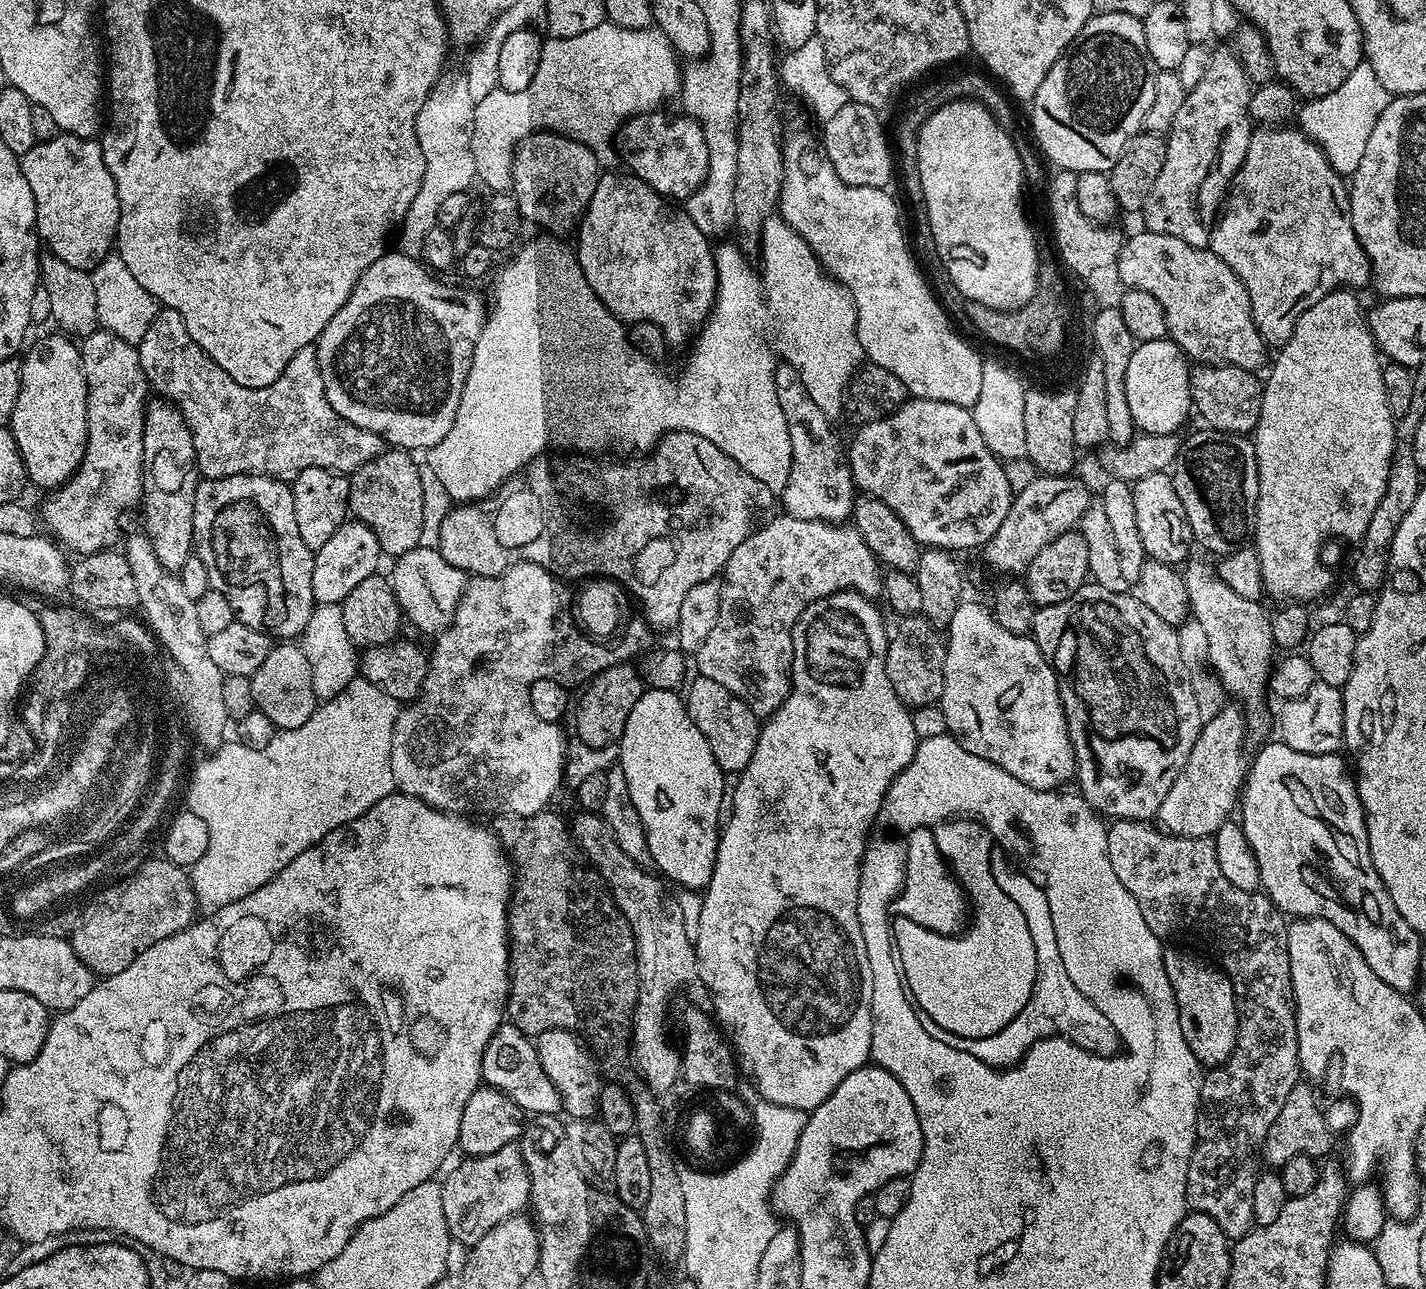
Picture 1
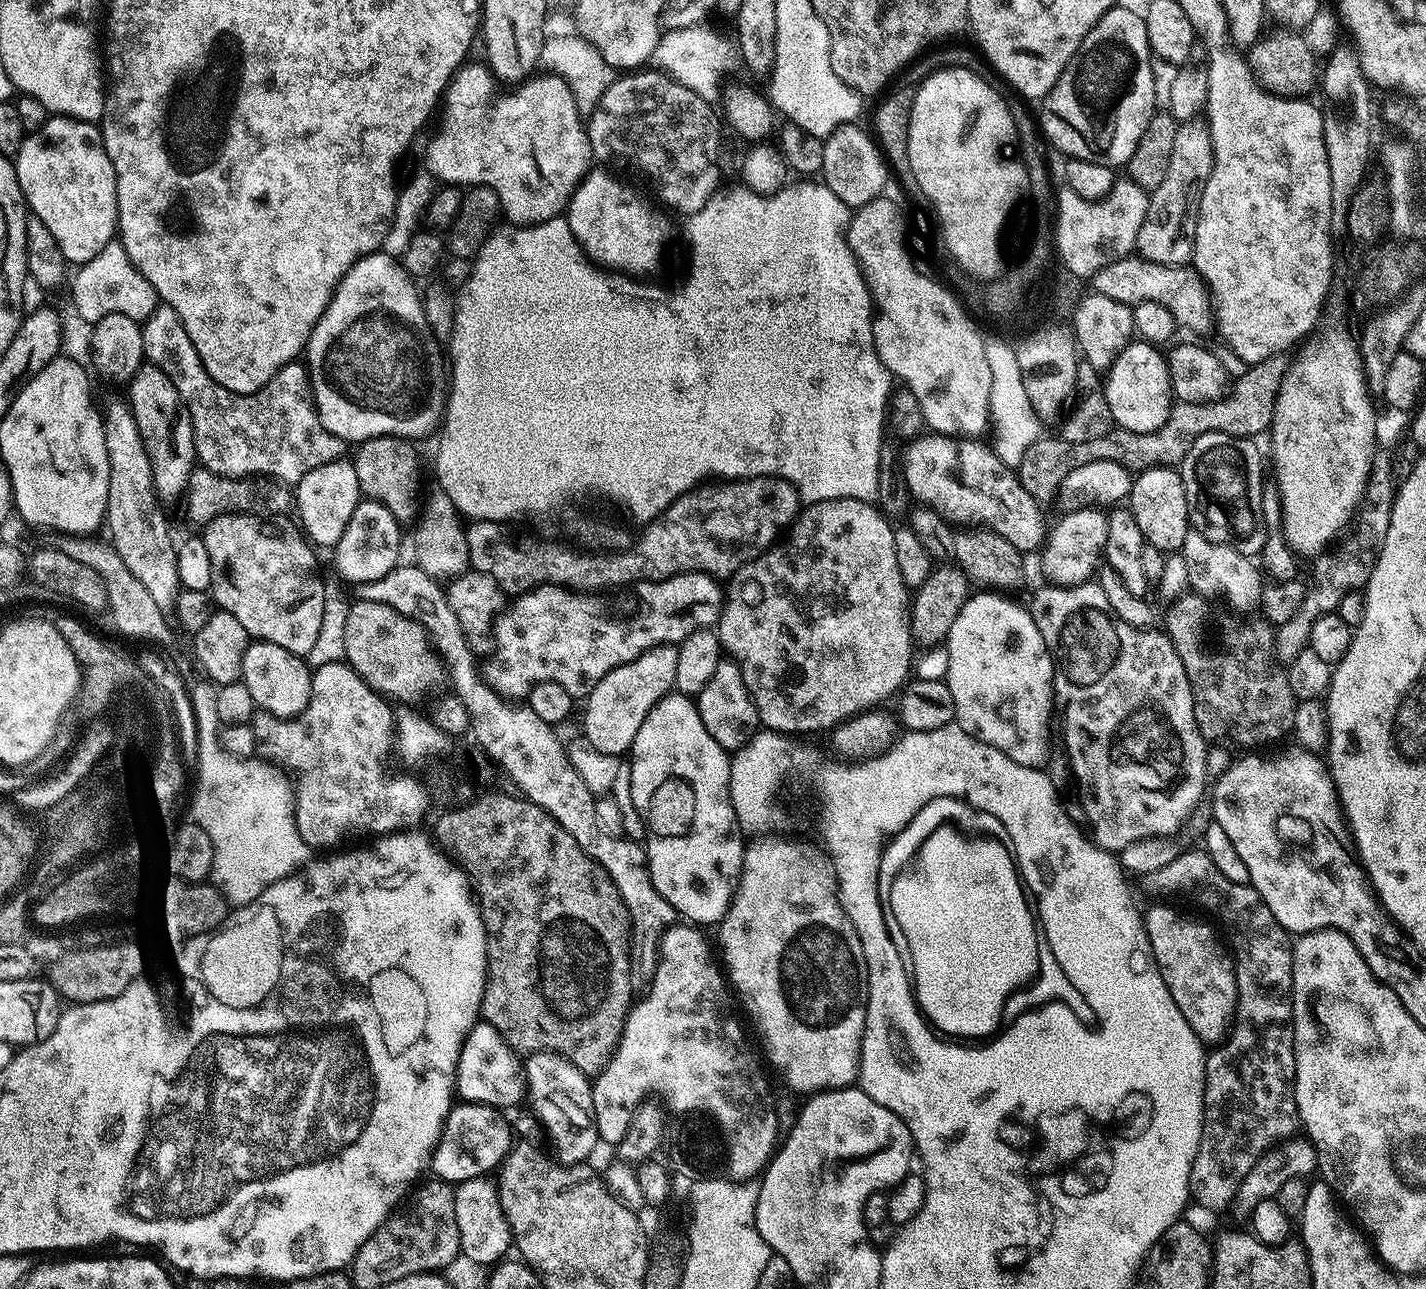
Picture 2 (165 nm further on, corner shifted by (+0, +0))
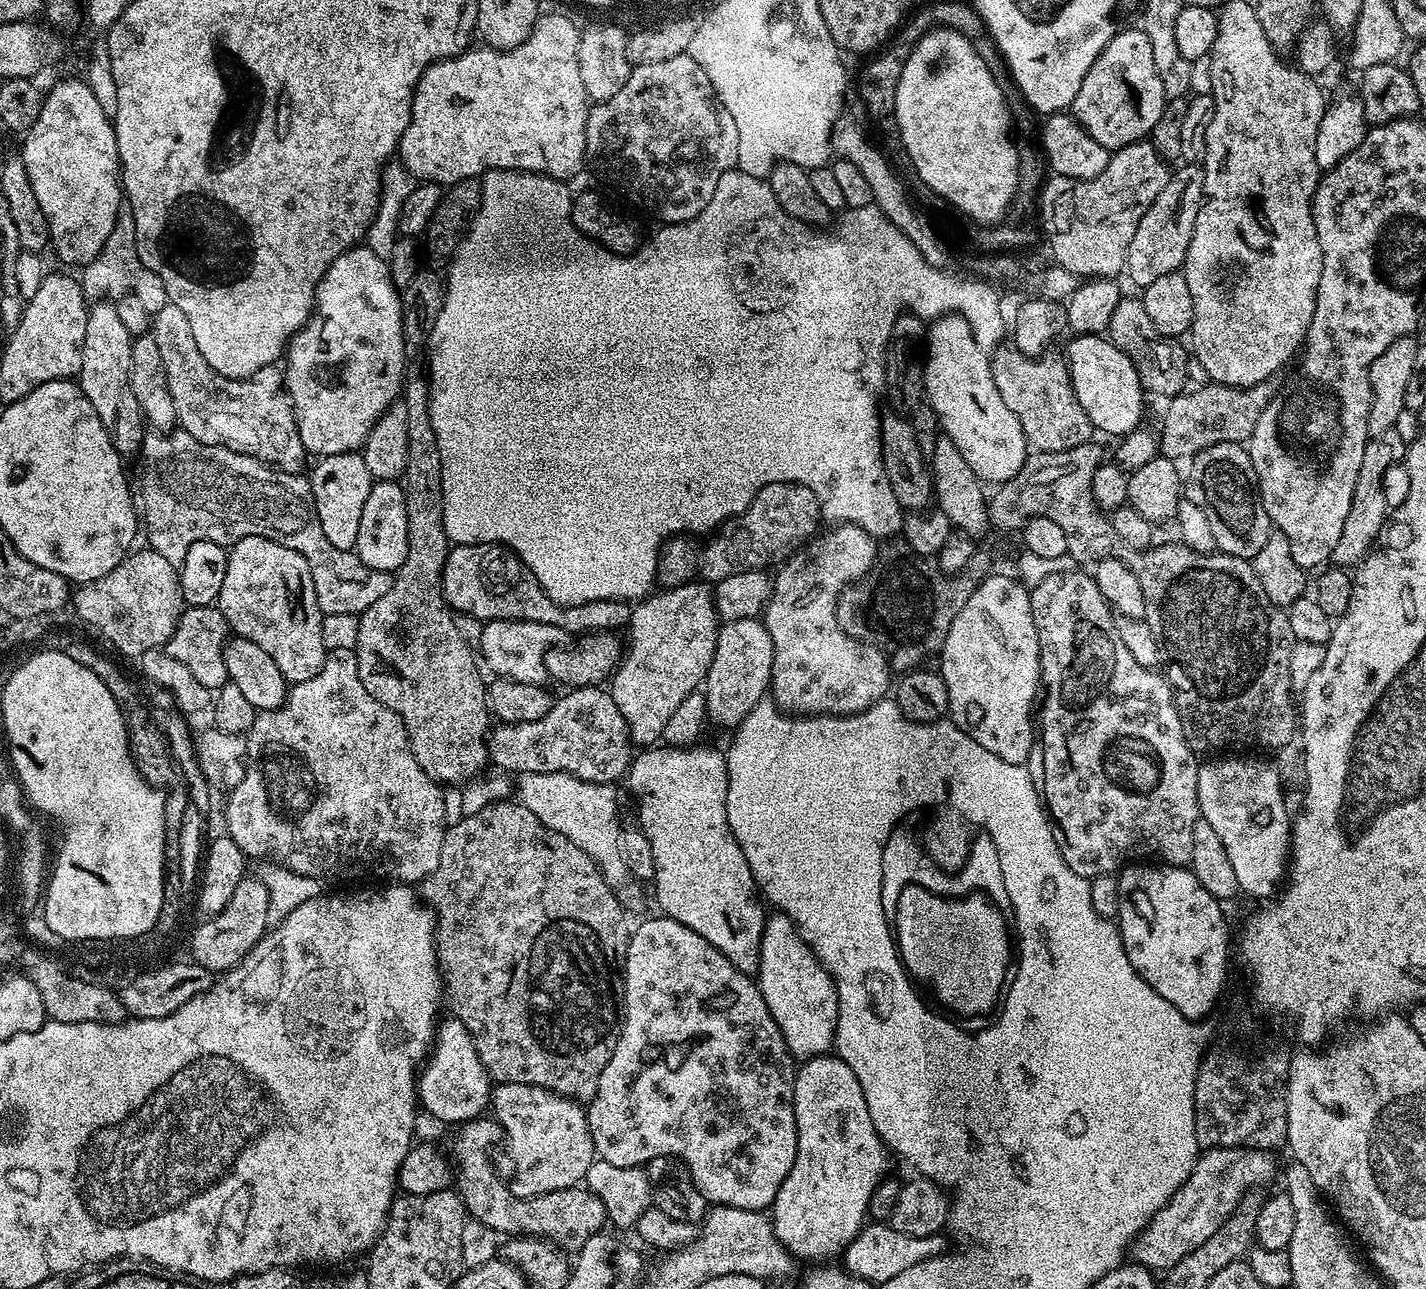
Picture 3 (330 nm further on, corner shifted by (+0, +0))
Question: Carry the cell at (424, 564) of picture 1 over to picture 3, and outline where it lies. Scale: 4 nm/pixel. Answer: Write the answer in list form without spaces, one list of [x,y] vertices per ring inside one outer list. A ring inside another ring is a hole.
[[[489,620],[481,630],[481,642],[478,656],[497,677],[531,684],[544,684],[549,679],[548,667],[544,665],[544,656],[548,649],[563,645],[566,633],[558,626],[542,622],[525,620]]]

